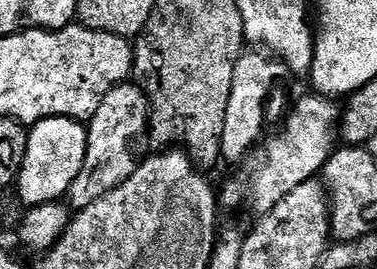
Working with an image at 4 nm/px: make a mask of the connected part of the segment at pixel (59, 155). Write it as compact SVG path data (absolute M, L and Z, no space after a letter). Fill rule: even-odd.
M45 118L29 127L24 160L22 167L18 170L18 181L16 183L16 196L26 208L43 206L49 202L65 199L69 195L72 180L76 180L76 176L80 176L80 168L84 166L86 132L87 127L81 121L73 118Z

